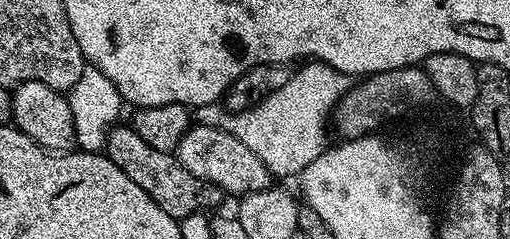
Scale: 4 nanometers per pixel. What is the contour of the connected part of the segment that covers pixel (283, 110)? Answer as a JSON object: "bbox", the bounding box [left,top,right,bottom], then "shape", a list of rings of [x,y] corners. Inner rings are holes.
{"bbox":[193,60,352,178],"shape":[[[308,60],[292,72],[289,83],[286,83],[285,87],[268,93],[243,113],[233,114],[228,112],[222,104],[216,103],[198,106],[194,110],[193,117],[196,122],[234,133],[237,139],[245,143],[250,151],[253,151],[253,154],[264,161],[265,167],[276,178],[291,177],[294,173],[296,176],[302,174],[303,169],[309,167],[309,163],[313,163],[313,159],[317,159],[317,155],[321,155],[324,149],[328,148],[327,129],[329,133],[329,122],[332,120],[335,105],[347,94],[352,84],[352,78],[348,74],[337,71],[333,67],[323,64],[322,61]]]}

